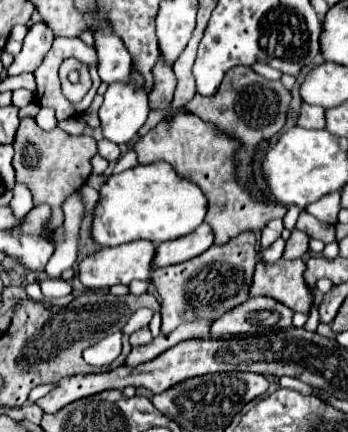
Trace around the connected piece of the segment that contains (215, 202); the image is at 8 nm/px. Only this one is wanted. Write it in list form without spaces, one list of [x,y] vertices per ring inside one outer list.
[[[177,113],[173,119],[159,123],[155,127],[155,137],[149,137],[149,133],[135,143],[135,153],[139,157],[141,165],[165,161],[175,167],[177,175],[197,183],[203,191],[203,195],[209,201],[205,223],[215,233],[215,245],[225,245],[229,239],[237,237],[243,231],[261,231],[271,219],[283,217],[285,207],[255,201],[249,191],[245,191],[235,181],[235,167],[233,167],[233,153],[237,151],[237,141],[229,139],[227,135],[221,135],[213,125],[201,121],[199,117],[191,113]]]

